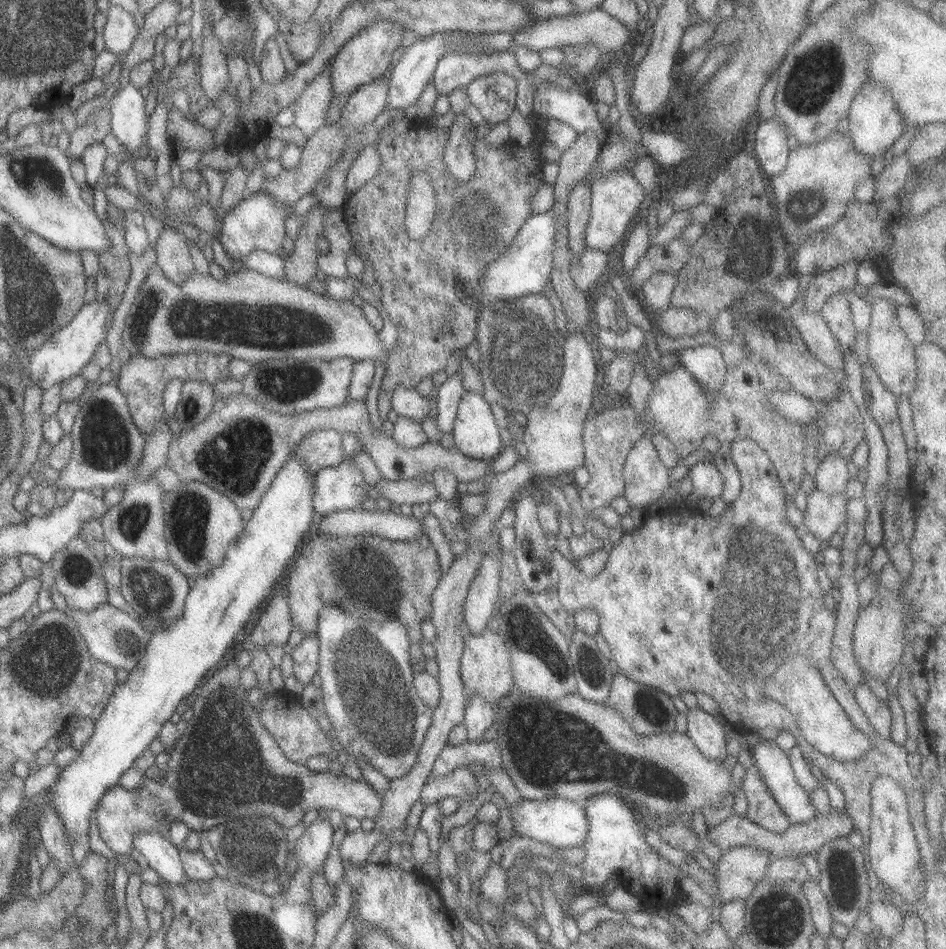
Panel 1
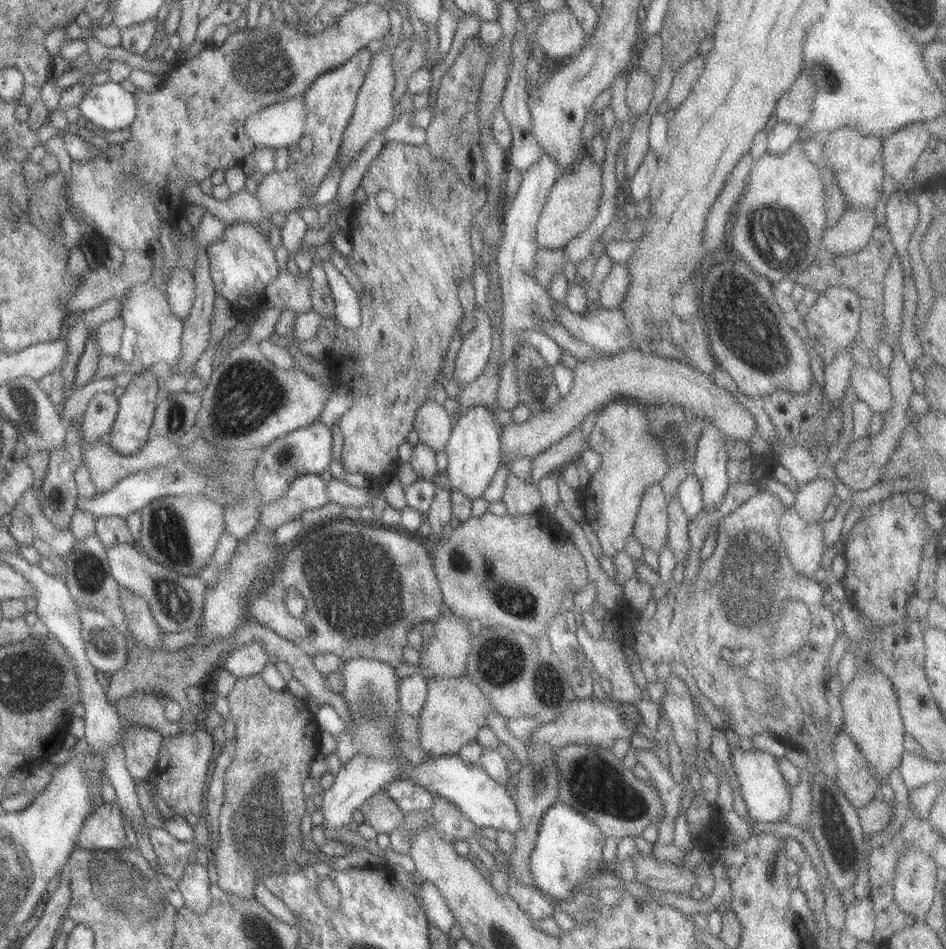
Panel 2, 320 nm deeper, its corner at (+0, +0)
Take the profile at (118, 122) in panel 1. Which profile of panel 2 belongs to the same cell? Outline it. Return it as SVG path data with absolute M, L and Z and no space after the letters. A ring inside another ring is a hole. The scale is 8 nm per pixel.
M109 80L85 90L75 109L74 117L83 118L102 131L127 129L136 111L132 94Z

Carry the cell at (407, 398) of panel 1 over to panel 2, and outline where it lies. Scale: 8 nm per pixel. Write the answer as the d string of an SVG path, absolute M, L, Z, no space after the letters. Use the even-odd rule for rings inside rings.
M425 400L415 412L412 430L415 431L418 443L437 453L446 448L451 431L451 420L443 406Z

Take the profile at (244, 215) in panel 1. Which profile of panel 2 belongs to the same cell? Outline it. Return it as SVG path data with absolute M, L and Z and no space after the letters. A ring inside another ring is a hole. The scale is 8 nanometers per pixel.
M235 222L224 228L220 239L205 247L210 266L210 279L216 296L226 300L233 310L257 312L261 308L263 290L278 275L274 250L267 237L247 222Z

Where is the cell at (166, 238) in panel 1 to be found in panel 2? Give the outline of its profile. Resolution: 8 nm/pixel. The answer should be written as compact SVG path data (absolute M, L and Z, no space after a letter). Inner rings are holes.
M177 266L168 276L164 296L171 314L183 320L188 314L194 299L194 282L189 271Z

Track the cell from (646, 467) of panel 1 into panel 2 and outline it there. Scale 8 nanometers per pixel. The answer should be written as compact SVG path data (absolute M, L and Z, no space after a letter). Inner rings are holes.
M659 483L648 486L641 497L641 504L637 509L637 515L633 520L632 536L642 548L651 550L653 554L658 554L660 546L666 542L666 500Z

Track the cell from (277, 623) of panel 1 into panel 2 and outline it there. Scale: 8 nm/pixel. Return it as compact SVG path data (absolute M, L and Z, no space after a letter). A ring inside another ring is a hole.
M260 642L240 646L225 654L219 662L220 668L236 679L247 676L255 676L258 679L259 673L267 664L267 654Z

